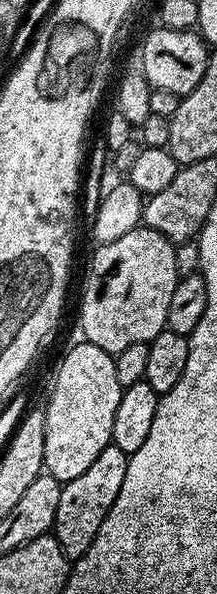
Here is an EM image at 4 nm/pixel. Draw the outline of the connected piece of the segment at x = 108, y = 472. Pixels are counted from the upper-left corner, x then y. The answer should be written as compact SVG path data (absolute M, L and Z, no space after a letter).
M108 445L101 449L101 453L97 453L97 461L93 461L93 465L89 465L81 477L73 477L73 481L63 484L53 534L68 561L81 558L89 545L93 545L93 537L97 537L101 521L105 521L109 509L113 509L113 501L117 501L117 493L121 493L121 481L125 481L128 458L121 449Z

